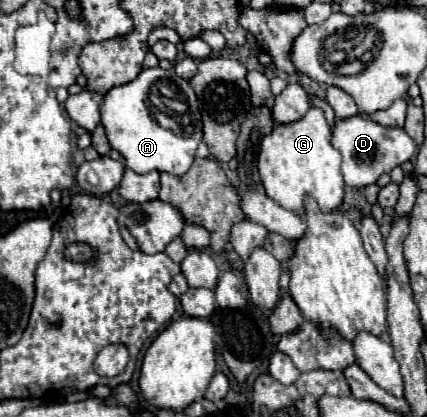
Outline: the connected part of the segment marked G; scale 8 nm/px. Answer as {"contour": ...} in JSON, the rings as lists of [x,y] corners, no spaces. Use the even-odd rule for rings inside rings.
{"contour":[[[311,107],[297,123],[281,125],[273,129],[269,137],[263,137],[259,151],[259,175],[265,193],[289,211],[305,213],[305,197],[313,197],[323,213],[331,213],[341,205],[341,153],[331,145],[331,127],[327,125],[321,109]]]}

